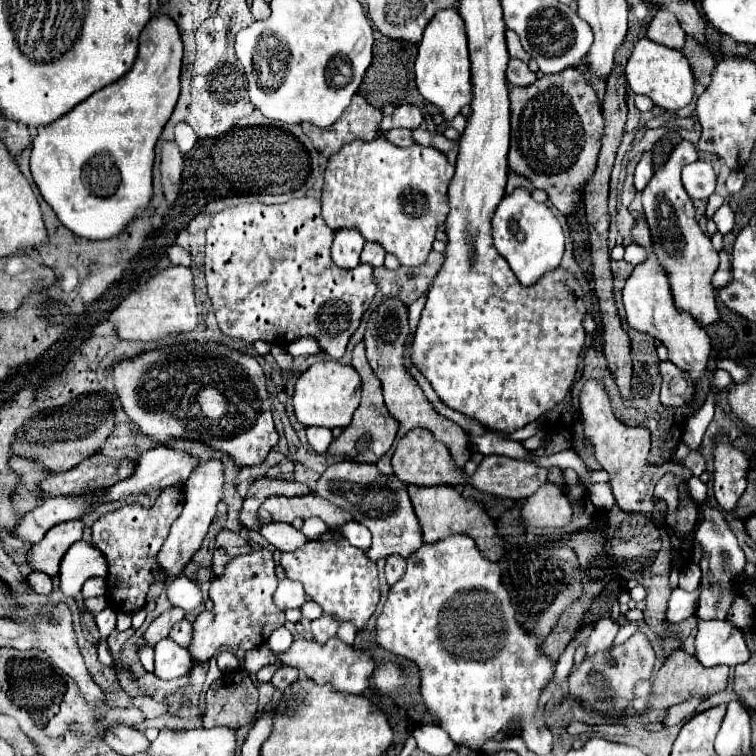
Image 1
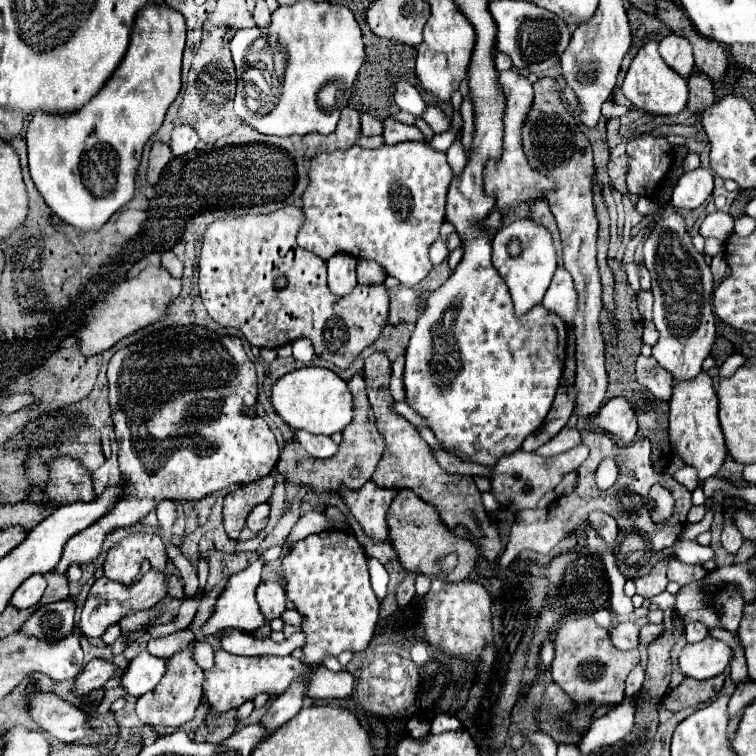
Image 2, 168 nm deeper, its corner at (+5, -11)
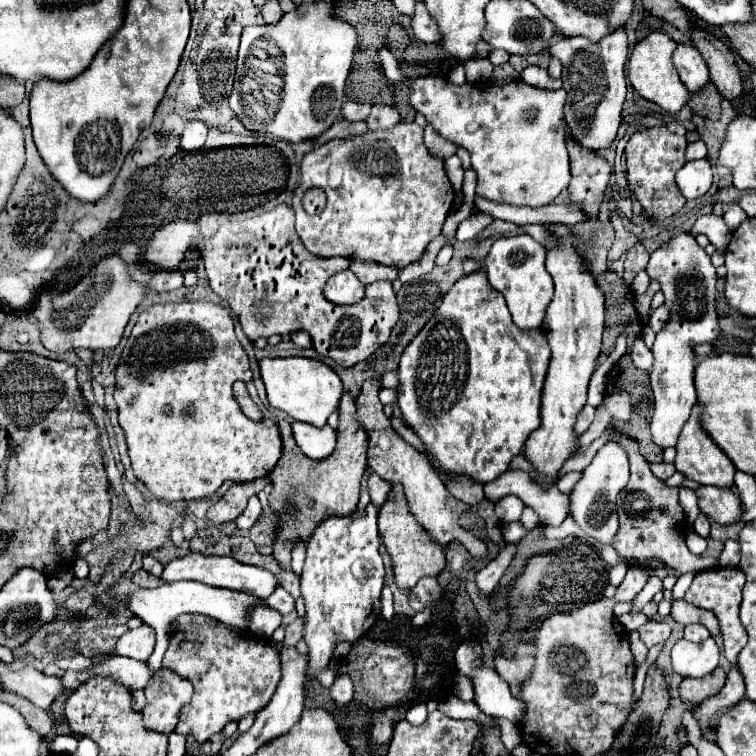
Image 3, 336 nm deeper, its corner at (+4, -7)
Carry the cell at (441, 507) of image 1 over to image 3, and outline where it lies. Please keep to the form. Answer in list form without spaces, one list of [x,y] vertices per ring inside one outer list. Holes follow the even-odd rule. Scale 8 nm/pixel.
[[[393,484],[387,502],[379,510],[379,534],[383,538],[383,544],[385,544],[387,552],[391,554],[395,582],[397,582],[399,588],[405,588],[405,590],[409,590],[411,586],[415,586],[419,582],[419,578],[423,578],[423,576],[439,576],[441,570],[447,564],[447,560],[445,560],[445,548],[439,542],[435,542],[423,530],[423,526],[417,524],[415,520],[417,518],[409,510],[403,486],[401,484]]]

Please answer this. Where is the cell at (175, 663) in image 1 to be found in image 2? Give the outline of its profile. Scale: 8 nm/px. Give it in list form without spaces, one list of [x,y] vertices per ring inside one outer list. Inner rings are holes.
[[[138,652],[120,672],[120,686],[126,690],[128,696],[140,698],[142,694],[156,688],[164,672],[166,672],[164,658],[156,658],[148,652]]]

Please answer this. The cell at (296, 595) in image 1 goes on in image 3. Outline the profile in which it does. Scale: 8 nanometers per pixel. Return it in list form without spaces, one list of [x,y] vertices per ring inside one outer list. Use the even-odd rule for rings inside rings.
[[[191,552],[187,556],[183,556],[183,558],[175,558],[173,562],[169,562],[165,566],[161,578],[165,582],[195,580],[195,582],[203,582],[207,586],[219,586],[219,588],[231,588],[231,590],[249,592],[249,594],[259,596],[259,598],[269,598],[277,588],[277,578],[265,568],[239,564],[237,560],[231,560],[231,558],[225,558],[225,556],[205,556],[205,554],[197,554],[197,552]]]

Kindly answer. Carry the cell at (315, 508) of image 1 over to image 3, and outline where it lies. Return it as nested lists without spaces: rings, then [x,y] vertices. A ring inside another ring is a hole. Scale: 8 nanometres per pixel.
[[[253,496],[249,500],[247,508],[243,510],[243,514],[235,520],[235,524],[237,524],[237,528],[251,528],[259,518],[261,518],[261,502],[257,496]]]

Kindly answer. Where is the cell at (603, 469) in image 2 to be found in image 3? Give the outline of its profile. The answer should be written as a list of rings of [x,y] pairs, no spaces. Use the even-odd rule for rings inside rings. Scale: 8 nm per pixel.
[[[607,442],[593,458],[593,462],[583,470],[581,482],[575,484],[571,492],[571,516],[581,526],[581,530],[603,542],[611,544],[617,534],[617,512],[615,512],[615,494],[619,494],[629,480],[629,460],[623,448],[615,442]]]

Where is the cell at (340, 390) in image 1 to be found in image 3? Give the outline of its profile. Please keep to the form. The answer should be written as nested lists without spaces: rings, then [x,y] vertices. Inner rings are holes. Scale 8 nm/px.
[[[263,358],[259,368],[267,388],[269,404],[277,410],[283,410],[289,418],[323,428],[329,416],[339,408],[343,384],[327,364],[311,358]]]

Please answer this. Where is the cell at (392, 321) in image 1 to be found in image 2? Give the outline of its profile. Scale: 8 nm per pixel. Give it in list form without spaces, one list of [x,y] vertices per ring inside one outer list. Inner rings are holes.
[[[376,352],[370,358],[366,358],[366,366],[364,366],[362,376],[366,380],[366,392],[368,392],[370,406],[374,410],[374,420],[376,420],[378,432],[382,434],[384,444],[386,444],[382,460],[378,462],[378,468],[372,474],[372,480],[382,488],[394,488],[394,490],[410,488],[410,490],[414,490],[416,496],[420,496],[424,502],[428,502],[436,508],[440,520],[450,530],[454,530],[458,524],[464,524],[466,528],[470,528],[472,524],[484,526],[486,536],[490,536],[492,540],[486,538],[486,536],[482,538],[482,544],[486,544],[486,550],[482,546],[482,554],[484,554],[484,558],[494,560],[500,554],[500,540],[498,540],[496,530],[490,528],[490,524],[488,524],[486,510],[484,510],[484,504],[482,504],[482,494],[476,488],[476,484],[472,482],[472,478],[466,478],[466,476],[460,478],[460,476],[446,474],[438,466],[438,462],[432,456],[428,444],[414,430],[414,426],[394,412],[394,408],[392,408],[394,400],[392,400],[390,390],[388,390],[388,382],[390,382],[390,360],[388,360],[388,356],[384,352]]]

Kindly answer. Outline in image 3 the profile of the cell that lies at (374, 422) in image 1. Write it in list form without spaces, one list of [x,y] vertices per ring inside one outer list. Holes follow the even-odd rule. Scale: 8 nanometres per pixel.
[[[345,392],[339,406],[339,428],[337,428],[337,448],[329,458],[311,460],[303,456],[295,438],[289,434],[289,422],[279,420],[279,432],[283,440],[283,454],[269,474],[273,482],[273,492],[269,496],[271,508],[279,514],[279,530],[291,542],[313,534],[313,528],[327,516],[349,516],[359,502],[361,478],[367,468],[367,446],[369,434],[357,420],[355,398]]]

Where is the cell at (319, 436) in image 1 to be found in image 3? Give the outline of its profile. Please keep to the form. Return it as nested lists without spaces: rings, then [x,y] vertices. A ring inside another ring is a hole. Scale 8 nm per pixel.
[[[293,422],[293,436],[297,440],[297,446],[303,450],[303,454],[315,460],[327,458],[335,450],[337,442],[337,432],[331,426],[315,428],[303,422]]]

